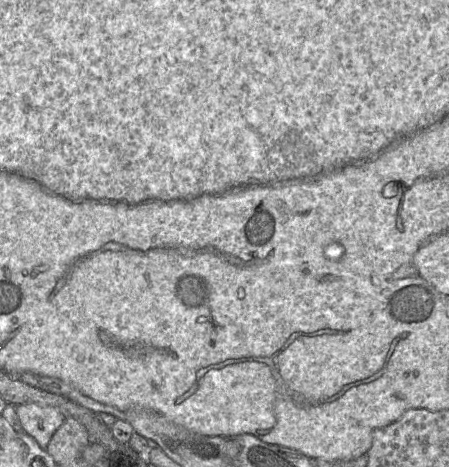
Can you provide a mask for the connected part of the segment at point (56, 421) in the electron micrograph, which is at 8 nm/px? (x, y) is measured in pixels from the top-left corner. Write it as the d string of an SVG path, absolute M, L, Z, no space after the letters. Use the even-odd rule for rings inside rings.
M36 403L15 406L25 433L32 436L41 448L46 449L53 434L65 421L65 416L52 406Z

